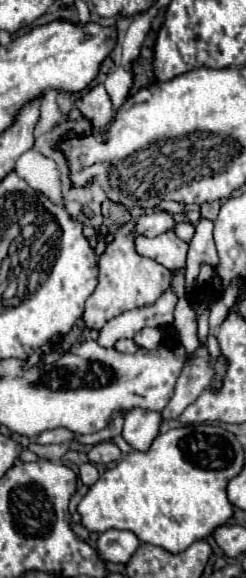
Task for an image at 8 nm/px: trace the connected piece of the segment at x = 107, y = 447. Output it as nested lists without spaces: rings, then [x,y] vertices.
[[[107,441],[107,443],[99,443],[95,445],[91,451],[89,451],[89,461],[91,463],[103,463],[103,465],[109,465],[113,461],[119,461],[121,459],[121,449]]]

